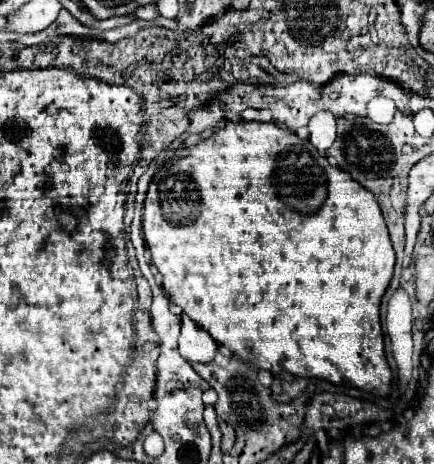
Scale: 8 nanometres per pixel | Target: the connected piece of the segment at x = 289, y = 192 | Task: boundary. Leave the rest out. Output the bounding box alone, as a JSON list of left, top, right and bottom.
[142,121,396,397]

